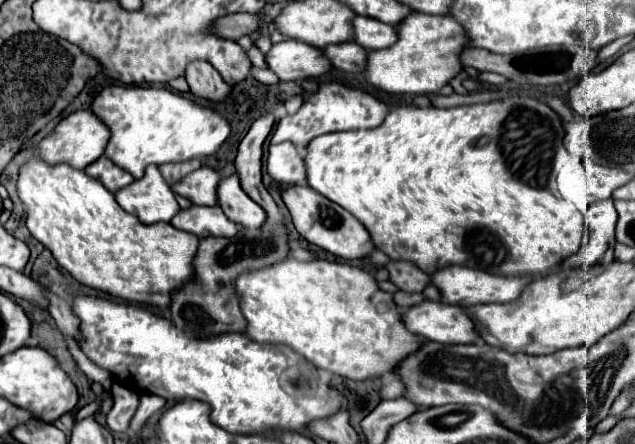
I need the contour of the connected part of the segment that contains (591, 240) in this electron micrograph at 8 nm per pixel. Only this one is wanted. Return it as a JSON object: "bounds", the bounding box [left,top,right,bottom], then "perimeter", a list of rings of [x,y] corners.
{"bounds":[564,199,616,267],"perimeter":[[[612,199],[592,203],[584,213],[586,227],[588,227],[588,243],[582,249],[566,259],[564,267],[586,267],[598,263],[612,263],[614,261],[614,227],[616,227],[616,209]]]}

